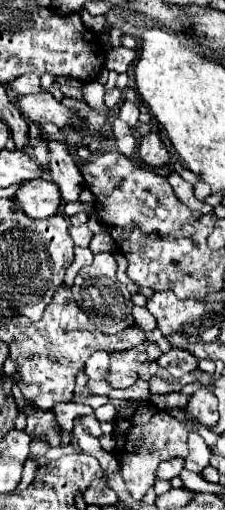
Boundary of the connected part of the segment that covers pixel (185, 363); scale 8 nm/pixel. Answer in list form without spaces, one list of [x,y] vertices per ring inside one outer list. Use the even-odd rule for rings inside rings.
[[[171,348],[157,362],[175,378],[181,378],[183,374],[189,374],[197,368],[197,358],[185,350],[181,350],[181,348]]]

